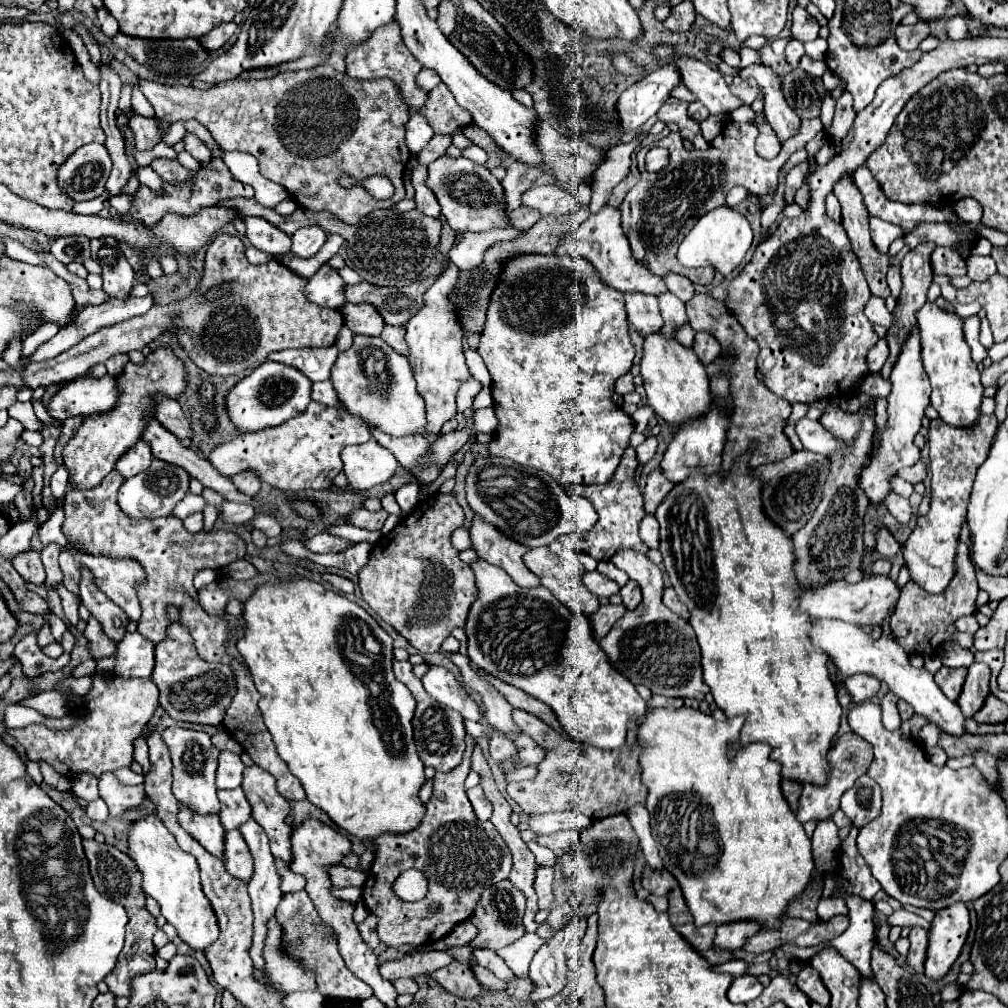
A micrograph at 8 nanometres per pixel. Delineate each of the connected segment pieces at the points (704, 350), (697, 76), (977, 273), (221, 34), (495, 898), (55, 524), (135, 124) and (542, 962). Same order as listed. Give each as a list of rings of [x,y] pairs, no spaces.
[[[696,333],[692,349],[702,365],[710,365],[720,353],[720,343],[710,333]]]
[[[668,45],[654,49],[656,57],[672,57],[674,65],[682,73],[682,83],[698,97],[700,103],[708,107],[710,113],[732,113],[734,109],[742,107],[744,101],[740,101],[730,87],[726,85],[722,73],[718,69],[712,69],[708,63],[690,59],[690,57],[676,57],[674,49]]]
[[[970,255],[966,259],[968,263],[968,277],[972,281],[984,281],[996,273],[996,263],[992,257],[980,257],[980,255]]]
[[[224,23],[224,25],[208,31],[206,35],[202,35],[198,41],[206,51],[216,51],[216,49],[224,47],[226,41],[230,41],[234,31],[236,31],[236,23]]]
[[[506,879],[502,883],[496,883],[492,887],[488,887],[482,893],[482,899],[476,907],[476,913],[470,917],[470,921],[478,927],[478,935],[476,939],[470,943],[472,949],[476,947],[488,947],[492,951],[498,951],[510,943],[514,943],[516,939],[520,939],[526,931],[524,931],[524,909],[526,909],[526,897]]]
[[[64,499],[58,501],[58,509],[38,527],[38,537],[42,541],[42,545],[50,545],[50,543],[56,543],[58,547],[66,547],[66,537],[62,535],[60,531],[60,521],[62,521],[62,505],[64,505]]]
[[[138,113],[128,121],[128,125],[132,127],[134,131],[134,137],[136,137],[136,147],[140,151],[150,151],[160,139],[162,139],[162,131],[156,127],[156,121],[154,119],[146,119],[146,117],[140,117]]]
[[[576,913],[576,917],[554,933],[554,937],[544,943],[532,959],[530,977],[534,981],[534,991],[530,999],[542,1001],[548,999],[566,985],[566,941],[582,939],[586,933],[586,915]]]

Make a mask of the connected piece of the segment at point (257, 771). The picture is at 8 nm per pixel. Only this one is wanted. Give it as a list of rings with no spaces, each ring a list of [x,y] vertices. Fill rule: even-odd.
[[[252,765],[252,767],[244,769],[242,789],[246,793],[246,799],[252,805],[252,819],[262,825],[262,829],[266,831],[266,835],[270,839],[270,851],[272,851],[272,855],[278,857],[278,859],[282,859],[286,865],[290,865],[292,863],[292,851],[290,851],[292,829],[284,823],[286,815],[290,813],[290,803],[286,799],[282,799],[280,793],[276,791],[276,779],[268,771],[260,769],[258,765]]]

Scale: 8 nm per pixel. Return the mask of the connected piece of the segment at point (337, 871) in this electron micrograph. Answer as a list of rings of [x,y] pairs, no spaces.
[[[334,865],[328,869],[332,887],[362,887],[366,881],[366,873],[358,869],[348,869],[344,865]]]

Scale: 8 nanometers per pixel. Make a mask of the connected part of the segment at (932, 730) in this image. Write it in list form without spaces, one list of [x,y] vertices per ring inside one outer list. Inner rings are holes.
[[[926,723],[926,725],[920,729],[918,739],[920,739],[920,741],[922,741],[922,745],[928,749],[928,747],[934,747],[934,745],[936,745],[936,741],[938,741],[940,733],[942,733],[942,731],[938,731],[938,727],[936,727],[936,725]]]

